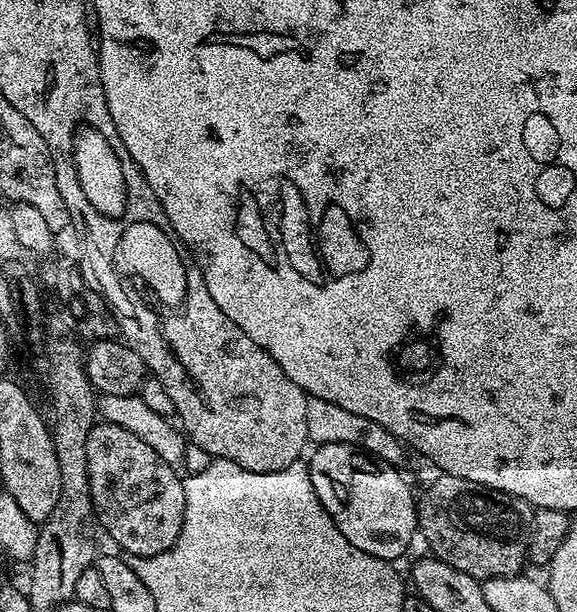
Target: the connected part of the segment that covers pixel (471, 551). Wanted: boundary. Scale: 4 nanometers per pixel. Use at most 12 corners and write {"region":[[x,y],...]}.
{"region":[[444,474],[419,536],[482,582],[529,560],[533,505]]}

